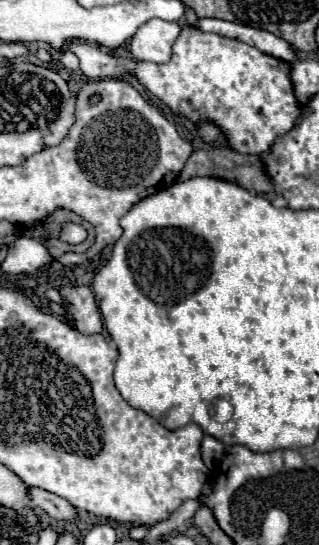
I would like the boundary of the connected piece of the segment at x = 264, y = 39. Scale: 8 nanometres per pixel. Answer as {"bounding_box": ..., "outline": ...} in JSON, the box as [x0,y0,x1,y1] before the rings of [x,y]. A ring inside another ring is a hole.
{"bounding_box":[196,18,298,62],"outline":[[[200,18],[196,22],[196,26],[204,32],[214,32],[214,34],[256,46],[258,50],[262,50],[264,54],[270,54],[274,58],[280,58],[286,62],[298,60],[298,52],[284,38],[280,38],[268,30],[252,28],[246,24],[234,24],[234,22],[226,22],[226,20],[216,20],[216,18]]]}

